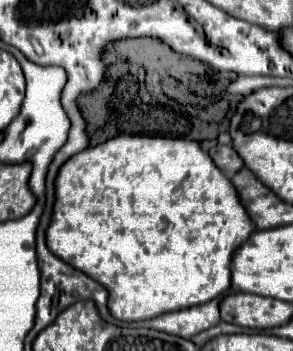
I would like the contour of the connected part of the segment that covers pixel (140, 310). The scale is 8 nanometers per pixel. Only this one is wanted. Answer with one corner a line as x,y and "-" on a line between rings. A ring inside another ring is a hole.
121,135
113,140
107,140
103,144
97,144
93,148
85,148
71,156
57,172
55,178
55,204
53,204
53,216
51,224
47,228
47,248
61,260
67,260
73,268
79,272
87,272
87,276
93,276
101,286
109,292
109,312
113,318
123,322
135,322
135,320
149,320
153,316
159,316
161,312
175,312
177,308
189,308
193,304
203,304
213,298
223,296
231,288
231,272
229,262
235,252
235,246
239,248
249,234
255,230
253,222
249,220
247,212
243,210
237,190
231,184
231,180
213,164
207,152
199,148
199,143
186,137
169,138
163,136

